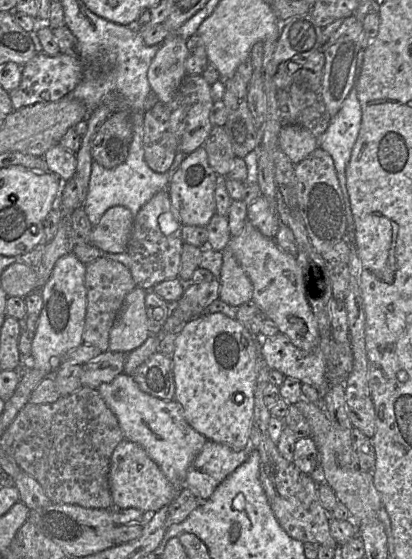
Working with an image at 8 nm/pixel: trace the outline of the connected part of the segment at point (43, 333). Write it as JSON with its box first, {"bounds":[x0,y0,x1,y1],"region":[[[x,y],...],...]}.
{"bounds":[22,253,87,376],"region":[[[72,253],[60,257],[55,263],[49,280],[41,289],[43,306],[32,342],[31,356],[22,359],[23,368],[36,368],[53,376],[61,366],[63,357],[83,344],[87,307],[85,273],[86,265]]]}

